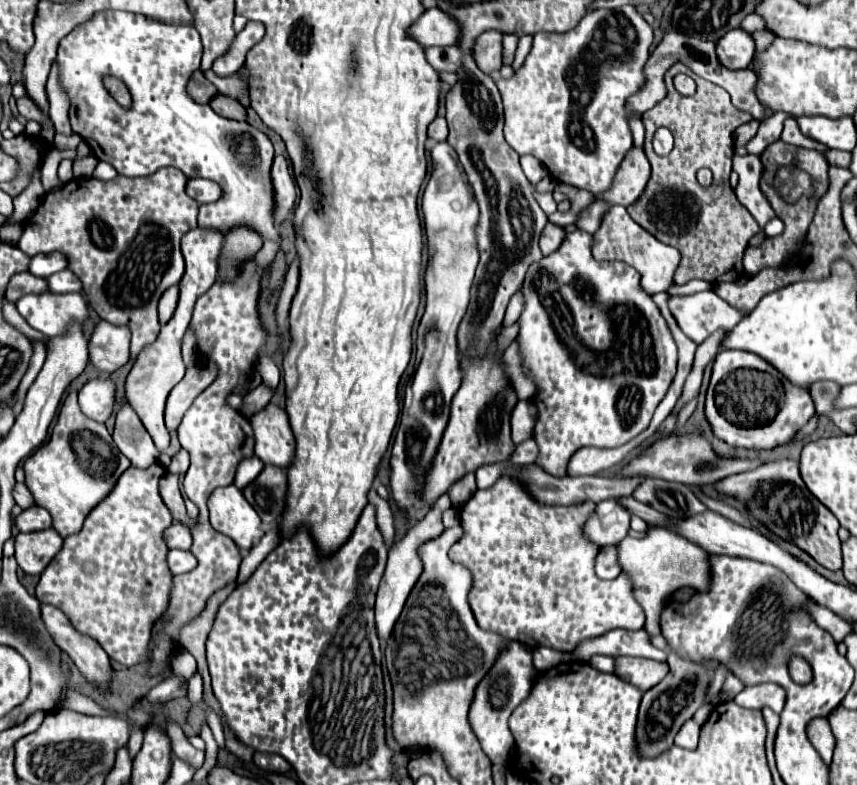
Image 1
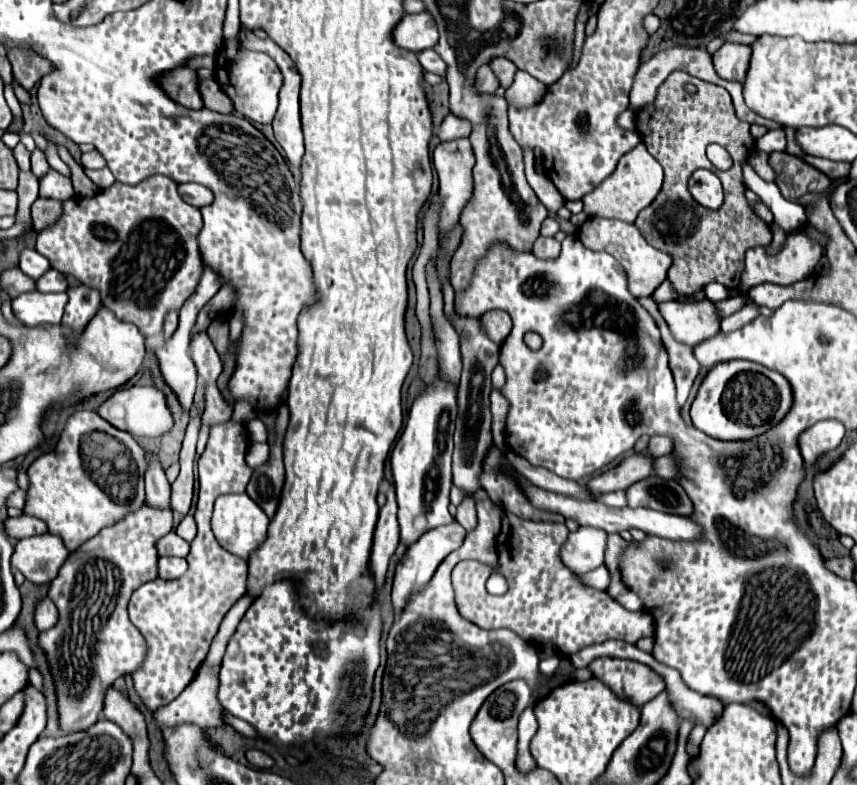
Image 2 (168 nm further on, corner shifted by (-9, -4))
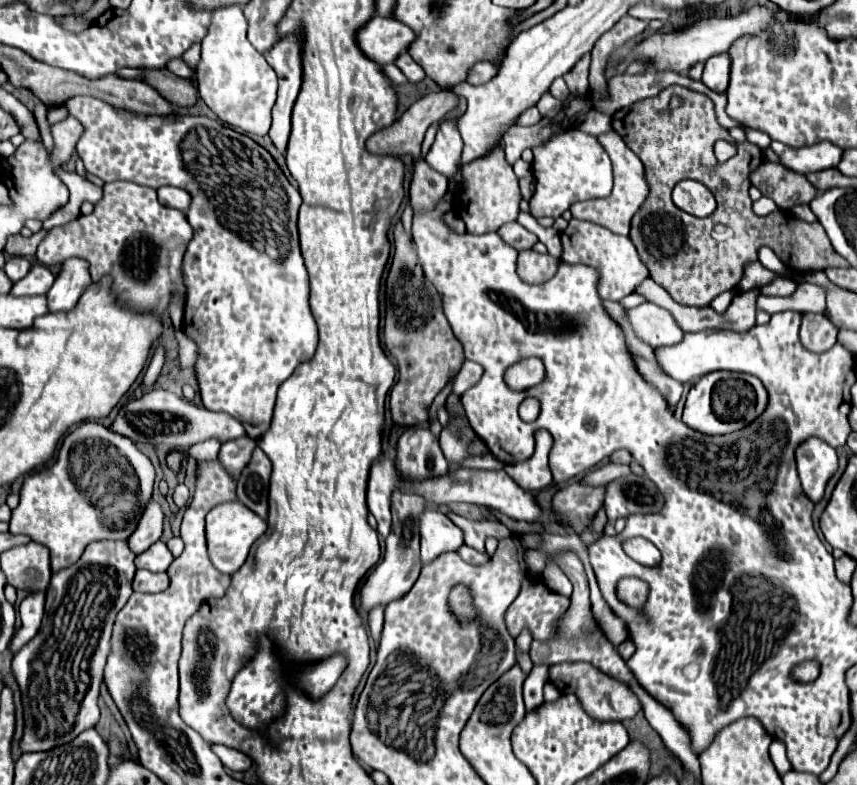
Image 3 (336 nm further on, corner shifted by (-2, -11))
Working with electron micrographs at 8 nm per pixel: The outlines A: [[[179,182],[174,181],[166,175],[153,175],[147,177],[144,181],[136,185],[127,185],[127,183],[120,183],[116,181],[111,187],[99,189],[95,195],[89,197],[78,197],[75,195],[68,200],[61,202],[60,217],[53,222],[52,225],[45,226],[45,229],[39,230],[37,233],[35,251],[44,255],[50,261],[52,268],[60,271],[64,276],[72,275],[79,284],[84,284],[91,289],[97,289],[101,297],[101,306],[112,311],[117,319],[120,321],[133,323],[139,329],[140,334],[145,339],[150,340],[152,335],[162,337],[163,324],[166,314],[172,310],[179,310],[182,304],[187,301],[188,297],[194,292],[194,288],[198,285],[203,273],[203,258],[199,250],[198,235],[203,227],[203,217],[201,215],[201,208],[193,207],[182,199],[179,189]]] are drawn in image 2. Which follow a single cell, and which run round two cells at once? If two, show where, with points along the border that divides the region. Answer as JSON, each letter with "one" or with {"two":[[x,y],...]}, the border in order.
{"A":"one"}

